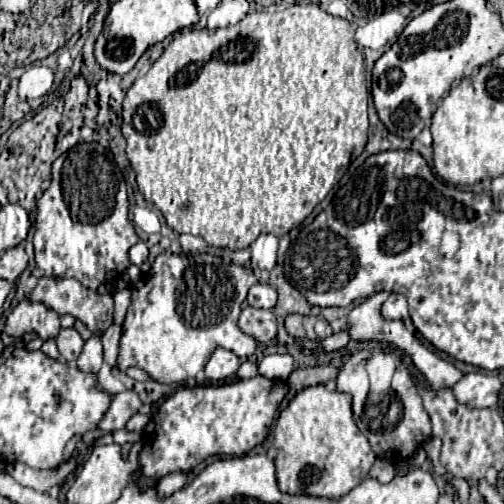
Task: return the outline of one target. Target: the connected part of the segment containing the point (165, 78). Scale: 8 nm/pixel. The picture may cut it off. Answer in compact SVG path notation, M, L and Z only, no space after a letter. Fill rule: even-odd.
M294 4L276 12L252 12L238 24L214 32L208 32L206 28L180 32L166 46L152 68L128 88L122 104L122 134L128 144L126 156L136 172L138 190L164 214L168 228L178 234L202 236L210 246L240 250L248 248L262 232L270 232L278 238L288 234L326 198L351 161L363 152L368 140L369 91L364 56L356 48L354 30L356 26L352 22L330 16L316 4Z

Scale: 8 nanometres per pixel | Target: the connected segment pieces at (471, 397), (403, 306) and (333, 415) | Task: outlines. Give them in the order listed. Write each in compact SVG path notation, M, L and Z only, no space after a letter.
M479 370L464 374L454 384L454 396L458 402L468 404L470 408L490 408L496 406L498 392L500 392L500 380L496 371Z
M390 294L388 300L382 304L382 316L386 320L404 320L408 318L408 302L402 294Z
M322 384L318 386L310 386L302 392L298 392L294 396L294 400L280 412L278 420L276 420L276 428L274 428L274 446L278 450L278 456L276 456L276 478L278 478L278 486L282 492L288 492L288 494L310 494L310 496L328 496L328 498L340 498L344 494L348 494L356 484L360 484L360 480L366 480L368 478L368 472L376 460L370 444L368 444L368 438L356 428L356 422L352 418L352 396L348 394L342 394L342 392L330 392L326 390Z

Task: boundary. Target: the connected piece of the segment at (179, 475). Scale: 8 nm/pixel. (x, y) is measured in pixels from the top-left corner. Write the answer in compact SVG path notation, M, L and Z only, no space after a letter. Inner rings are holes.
M172 472L172 474L158 480L158 494L164 498L174 494L176 490L180 490L186 484L186 480L188 480L186 472Z

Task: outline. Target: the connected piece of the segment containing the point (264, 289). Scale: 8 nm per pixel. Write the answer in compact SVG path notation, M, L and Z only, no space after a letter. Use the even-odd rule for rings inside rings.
M254 284L248 290L248 304L254 308L274 308L276 290L268 284Z

